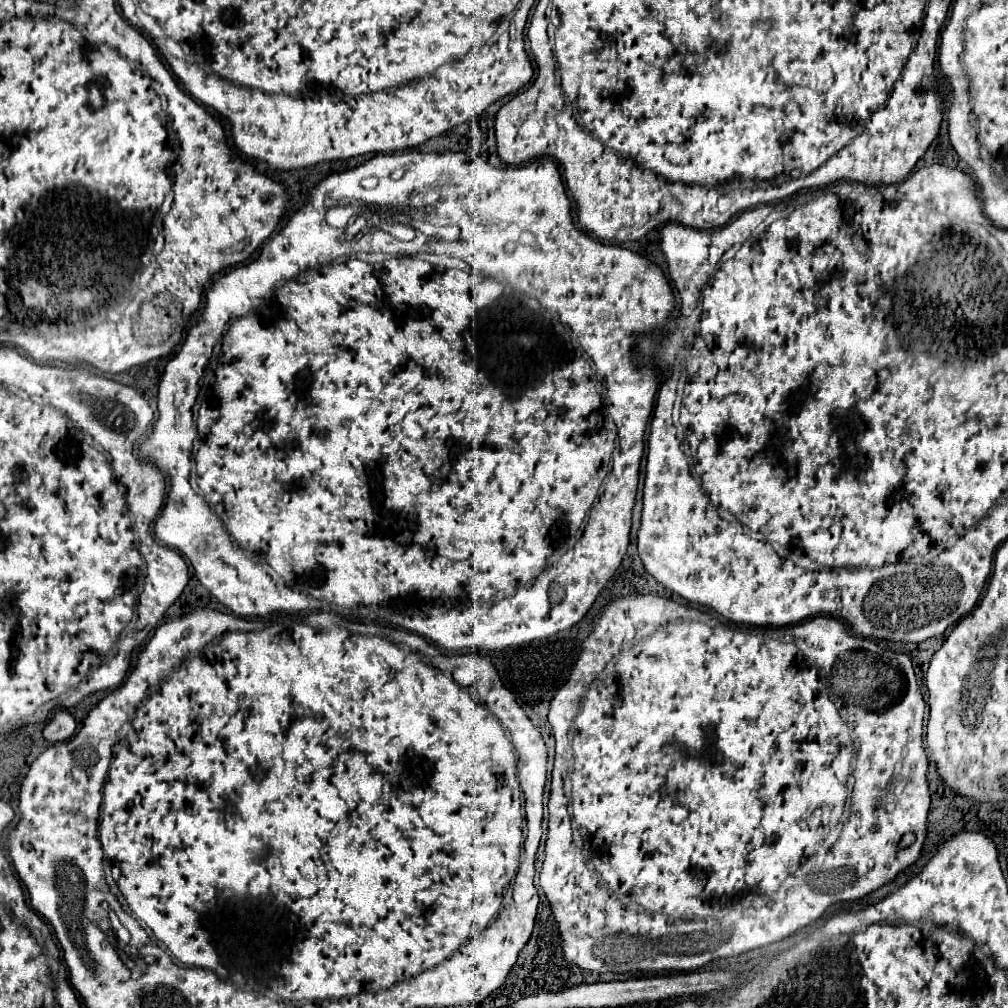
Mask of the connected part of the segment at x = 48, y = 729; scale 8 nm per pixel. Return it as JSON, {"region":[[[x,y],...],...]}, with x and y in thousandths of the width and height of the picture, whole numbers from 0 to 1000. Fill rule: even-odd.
{"region":[[[58,703],[56,709],[44,721],[42,729],[50,737],[58,737],[58,735],[69,733],[73,729],[73,723],[75,723],[75,713],[69,709],[69,705],[67,703]]]}

